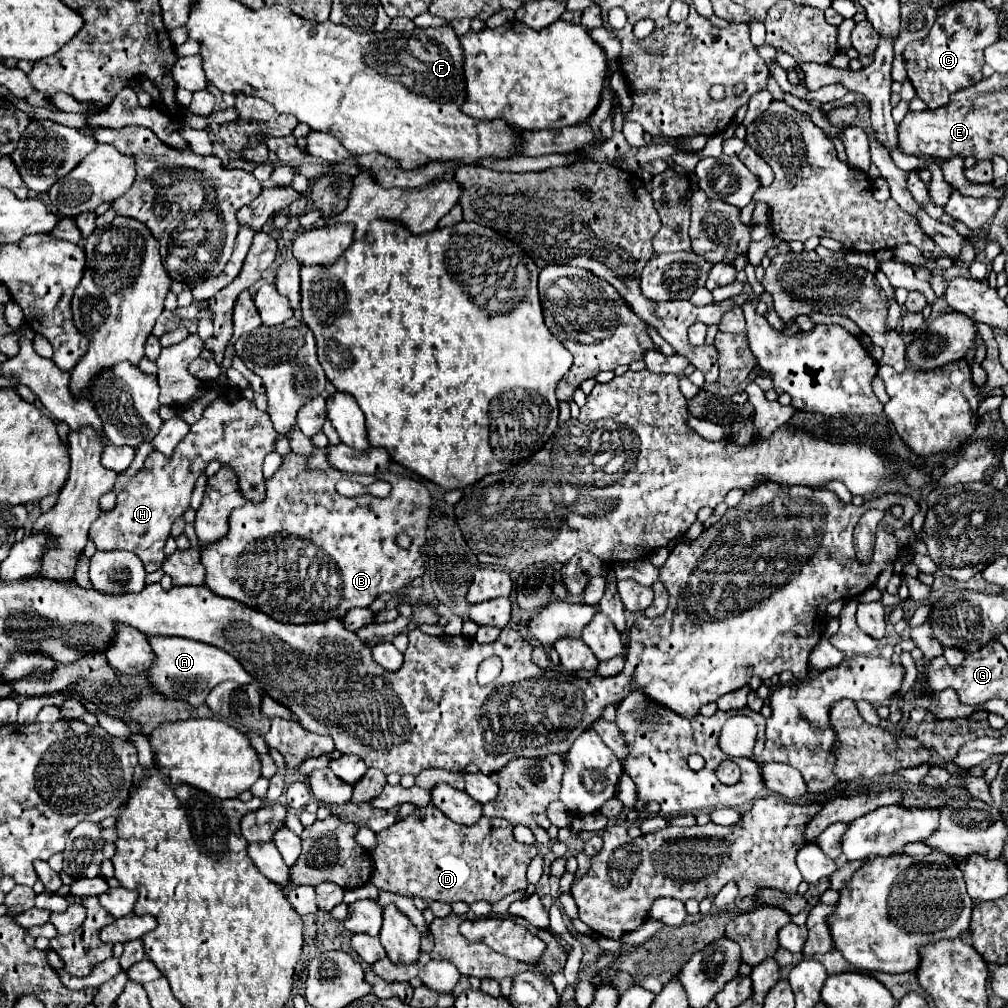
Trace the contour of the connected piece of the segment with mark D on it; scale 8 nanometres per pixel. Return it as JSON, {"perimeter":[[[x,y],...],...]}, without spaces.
{"perimeter":[[[429,805],[415,809],[405,819],[377,833],[377,845],[371,849],[371,883],[379,891],[391,891],[427,901],[487,901],[497,903],[509,893],[527,889],[527,867],[537,855],[535,845],[517,843],[513,825],[505,819],[481,817],[477,825],[457,825],[441,809]]]}

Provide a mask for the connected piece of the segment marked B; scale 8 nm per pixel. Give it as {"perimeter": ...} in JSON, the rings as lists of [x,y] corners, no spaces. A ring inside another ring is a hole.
{"perimeter":[[[317,449],[311,457],[301,457],[301,455],[295,455],[295,453],[287,455],[285,461],[283,461],[283,465],[281,465],[281,469],[279,469],[273,477],[266,479],[265,481],[265,501],[263,501],[263,503],[257,503],[257,505],[255,505],[255,503],[245,503],[243,507],[233,509],[233,515],[229,517],[229,533],[227,533],[223,539],[219,539],[217,543],[213,543],[211,547],[205,547],[205,549],[203,549],[203,553],[201,553],[201,563],[203,563],[205,569],[207,569],[207,587],[209,587],[213,593],[221,595],[221,597],[229,597],[229,599],[235,599],[235,601],[239,601],[239,603],[243,603],[243,605],[247,605],[247,607],[253,607],[253,609],[257,609],[257,611],[263,611],[263,613],[267,613],[269,617],[273,617],[275,621],[305,625],[305,623],[321,623],[321,621],[329,621],[329,619],[333,619],[333,617],[343,617],[343,615],[345,615],[349,609],[353,609],[353,607],[369,607],[369,605],[371,605],[379,595],[383,595],[383,593],[391,593],[391,591],[397,591],[397,589],[401,589],[403,585],[411,583],[413,579],[421,577],[423,571],[425,571],[425,563],[423,563],[423,557],[421,557],[419,549],[421,549],[421,545],[425,543],[425,531],[427,531],[427,521],[429,521],[429,513],[431,513],[431,495],[429,495],[427,487],[425,487],[421,481],[417,481],[417,479],[409,479],[409,477],[393,475],[393,473],[389,473],[389,471],[383,471],[383,473],[379,473],[379,475],[347,475],[351,481],[357,481],[357,483],[363,483],[363,485],[369,485],[369,483],[373,483],[373,481],[377,481],[377,479],[383,479],[383,481],[389,481],[393,489],[391,489],[391,493],[389,493],[387,497],[383,497],[383,499],[373,497],[373,495],[367,495],[367,493],[361,495],[361,497],[341,497],[341,495],[337,493],[337,489],[335,489],[335,481],[339,481],[341,477],[345,477],[345,473],[337,471],[335,467],[331,467],[331,465],[327,463],[327,451],[323,451],[323,449]],[[283,533],[287,533],[287,537],[307,539],[307,541],[315,543],[317,547],[321,547],[323,551],[327,551],[327,555],[331,557],[333,565],[339,569],[339,575],[317,575],[317,577],[303,579],[305,583],[299,585],[299,579],[291,579],[291,569],[289,569],[289,571],[283,571],[283,573],[281,573],[281,571],[245,571],[245,563],[243,563],[243,559],[245,559],[247,543],[257,541],[257,539],[267,539],[267,537],[273,537],[273,535],[283,535]],[[397,533],[407,533],[407,535],[411,535],[411,537],[413,537],[413,545],[411,545],[409,549],[401,549],[401,547],[395,543]]]}

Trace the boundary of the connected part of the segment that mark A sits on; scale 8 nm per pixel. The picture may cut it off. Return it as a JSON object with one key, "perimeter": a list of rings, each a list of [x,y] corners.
{"perimeter":[[[147,637],[147,639],[155,655],[155,663],[147,671],[147,679],[163,697],[171,701],[183,701],[193,707],[199,707],[205,703],[205,697],[217,683],[253,681],[251,675],[243,669],[243,665],[233,655],[213,645],[197,643],[193,639],[177,639],[177,637]]]}

